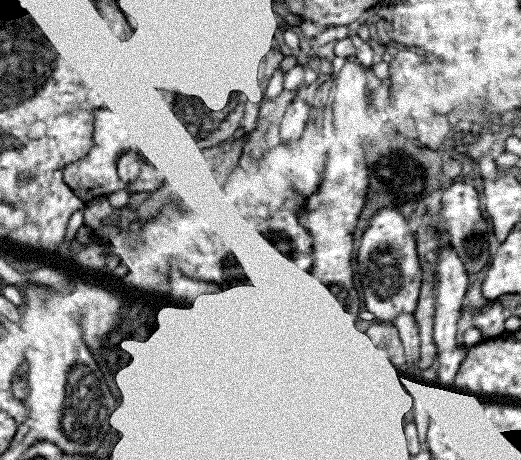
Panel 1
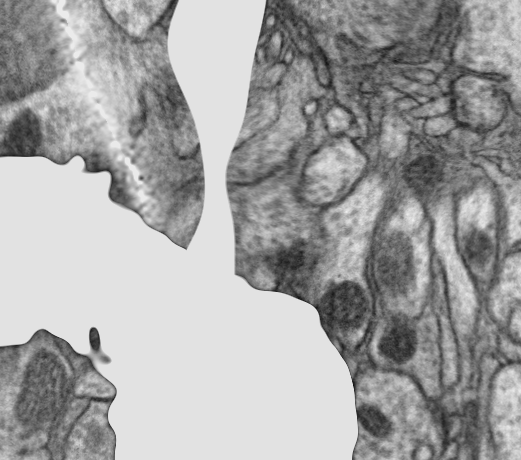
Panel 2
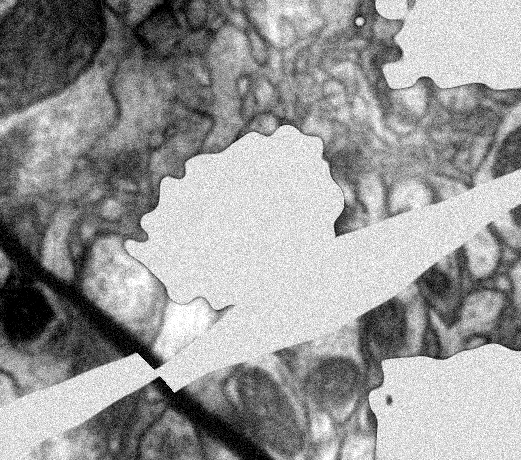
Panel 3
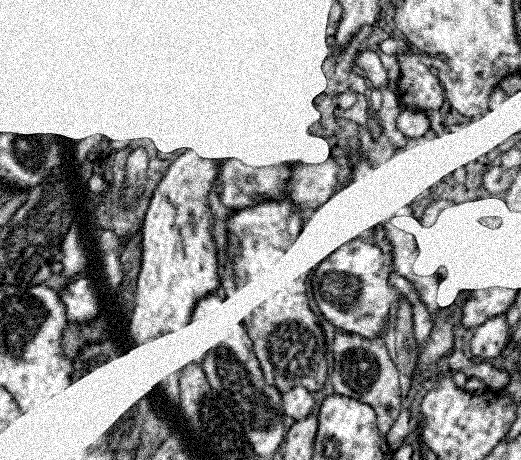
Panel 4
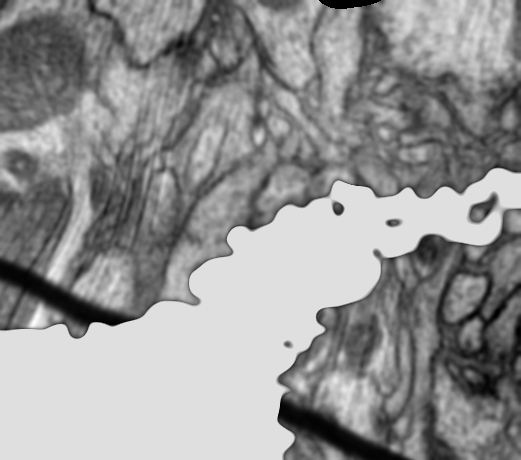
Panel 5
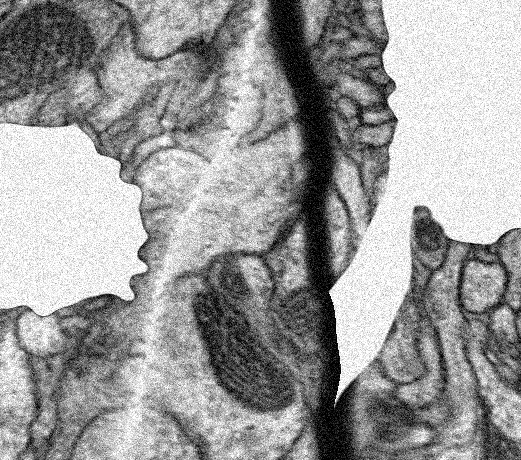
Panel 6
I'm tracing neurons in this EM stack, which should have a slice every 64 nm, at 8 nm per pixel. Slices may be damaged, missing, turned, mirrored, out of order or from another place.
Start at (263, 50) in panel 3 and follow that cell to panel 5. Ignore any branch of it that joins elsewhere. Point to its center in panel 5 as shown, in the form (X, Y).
(267, 84)

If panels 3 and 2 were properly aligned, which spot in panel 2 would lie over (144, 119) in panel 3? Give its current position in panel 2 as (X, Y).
(122, 102)

